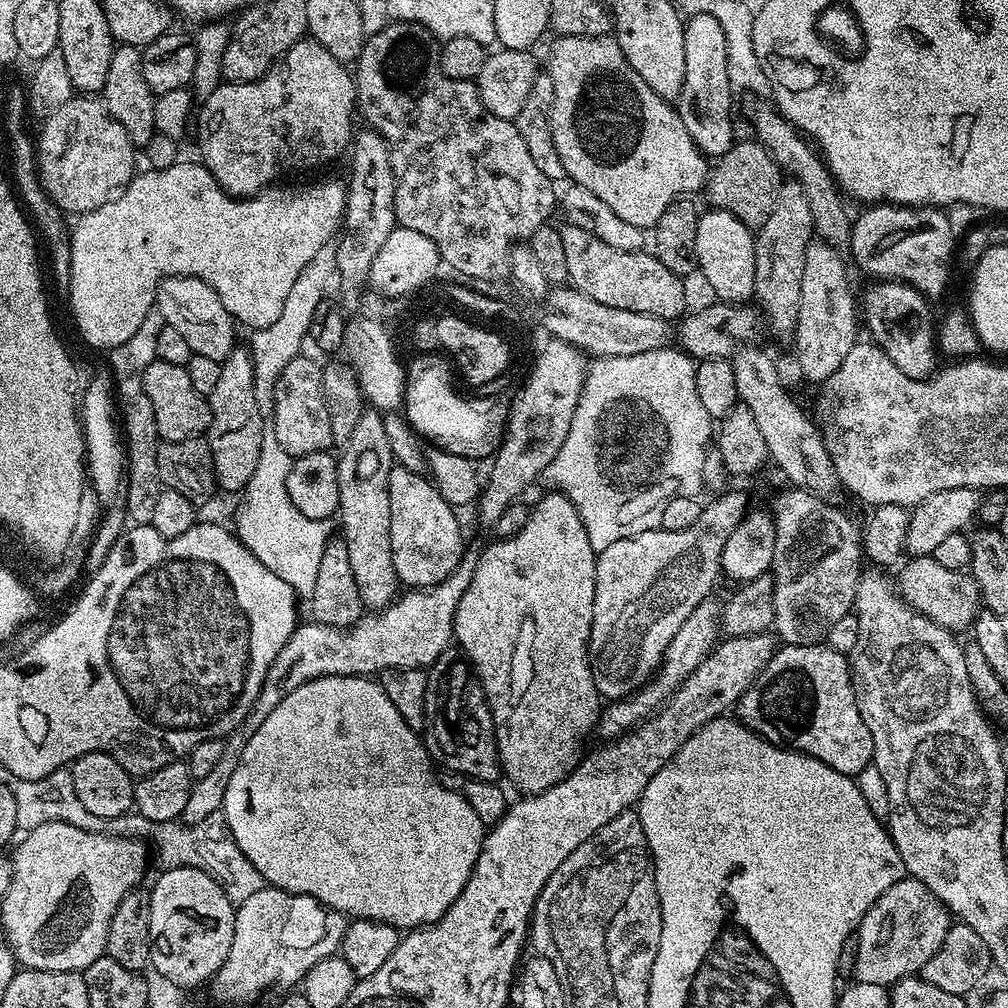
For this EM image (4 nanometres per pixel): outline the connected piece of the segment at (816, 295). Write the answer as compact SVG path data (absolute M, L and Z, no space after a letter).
M809 243L806 266L802 266L802 298L798 298L796 323L796 364L800 372L816 386L824 383L846 359L846 354L858 342L858 304L852 301L852 288L848 285L848 272L839 251L831 244Z

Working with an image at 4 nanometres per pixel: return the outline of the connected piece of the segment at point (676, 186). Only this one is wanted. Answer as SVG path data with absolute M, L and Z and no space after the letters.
M611 35L556 36L553 41L552 53L548 56L546 75L554 82L551 115L552 137L554 138L554 146L558 150L558 158L562 158L565 177L571 183L586 186L586 190L590 190L590 194L602 198L602 202L606 202L606 206L610 206L610 210L614 210L614 214L618 214L618 218L630 222L630 226L638 226L645 230L655 229L658 218L662 218L662 210L666 210L666 206L670 202L681 199L685 194L692 194L688 192L696 192L699 188L701 191L707 185L710 171L709 157L697 148L696 143L690 138L690 134L686 134L686 126L682 126L679 111L669 101L663 100L658 94L654 94L654 90L650 90L650 86L646 86L646 82L642 82L642 78L638 78L636 71L626 62L618 42Z

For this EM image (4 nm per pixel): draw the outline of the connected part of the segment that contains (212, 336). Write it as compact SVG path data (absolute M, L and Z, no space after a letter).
M168 276L156 288L155 311L162 314L165 324L180 331L190 345L190 350L202 358L214 358L223 362L237 347L237 325L232 315L222 306L222 298L206 282L197 276Z

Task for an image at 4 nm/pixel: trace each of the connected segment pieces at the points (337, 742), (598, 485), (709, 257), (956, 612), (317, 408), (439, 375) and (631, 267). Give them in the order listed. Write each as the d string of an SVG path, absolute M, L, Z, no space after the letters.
M323 676L317 680L308 680L294 694L287 696L281 704L254 730L254 734L244 744L244 753L240 756L240 765L234 770L226 786L223 823L236 839L236 847L242 850L244 859L252 863L257 873L264 875L269 885L294 892L301 896L312 896L329 909L352 918L379 920L381 924L391 924L397 930L415 930L439 921L461 890L468 885L472 867L476 865L478 842L486 835L485 825L479 823L470 810L470 806L460 795L444 787L435 776L434 765L424 741L417 729L410 727L394 710L394 702L386 698L383 688L375 679L367 676Z
M669 346L658 350L646 350L642 354L629 356L602 356L593 359L587 365L584 373L582 394L578 398L578 406L574 410L574 418L570 422L570 430L562 448L550 466L546 466L543 479L548 480L549 489L560 492L570 502L574 502L574 510L578 510L578 518L582 518L582 526L586 526L586 534L590 538L590 546L597 554L606 550L606 546L614 546L622 538L637 536L643 532L651 532L660 527L662 510L666 510L666 502L675 496L696 496L699 488L705 487L704 463L706 454L714 440L714 417L706 414L702 402L698 398L698 389L694 386L694 374L697 361L693 360L686 352L681 352L679 347Z
M721 208L700 212L698 235L694 238L696 263L699 275L704 275L706 283L712 287L717 301L725 304L743 305L751 301L756 294L754 282L754 250L756 238L753 229L748 228L734 214Z
M930 555L911 557L899 572L898 595L908 607L953 634L960 634L963 628L964 631L971 629L977 612L981 611L982 601L976 580L967 571L946 570L946 566L934 562Z
M296 356L282 370L274 390L274 434L282 450L294 458L327 452L333 447L330 434L330 410L326 410L326 398L322 394L322 365L309 358Z
M418 360L412 365L411 383L404 386L402 415L417 436L429 445L473 462L487 461L500 449L504 441L504 428L508 424L508 398L467 400L463 391L448 384L444 364L439 360Z
M569 223L567 227L560 228L560 237L571 287L586 294L586 298L594 298L594 302L602 302L602 306L614 306L618 310L654 314L673 322L685 315L689 307L688 296L684 293L685 281L670 274L670 270L666 270L666 266L662 266L651 251L614 250L614 246L606 246L602 238L590 234L585 228L574 223Z

